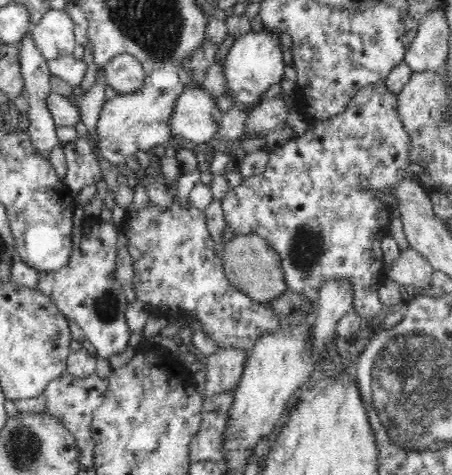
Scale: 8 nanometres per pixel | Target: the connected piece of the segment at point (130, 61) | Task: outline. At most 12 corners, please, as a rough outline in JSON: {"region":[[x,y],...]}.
{"region":[[128,53],[104,66],[105,79],[118,95],[140,92],[142,63]]}

